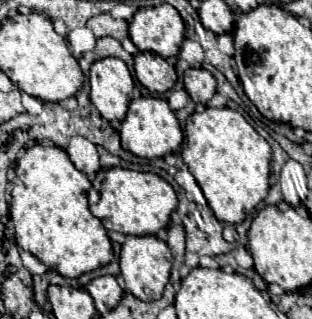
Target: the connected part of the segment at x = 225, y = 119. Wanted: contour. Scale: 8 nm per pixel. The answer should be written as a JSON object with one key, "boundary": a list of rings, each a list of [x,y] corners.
{"boundary":[[[206,108],[204,112],[194,112],[186,122],[182,160],[220,222],[240,224],[266,198],[270,190],[270,158],[268,142],[236,110]]]}

